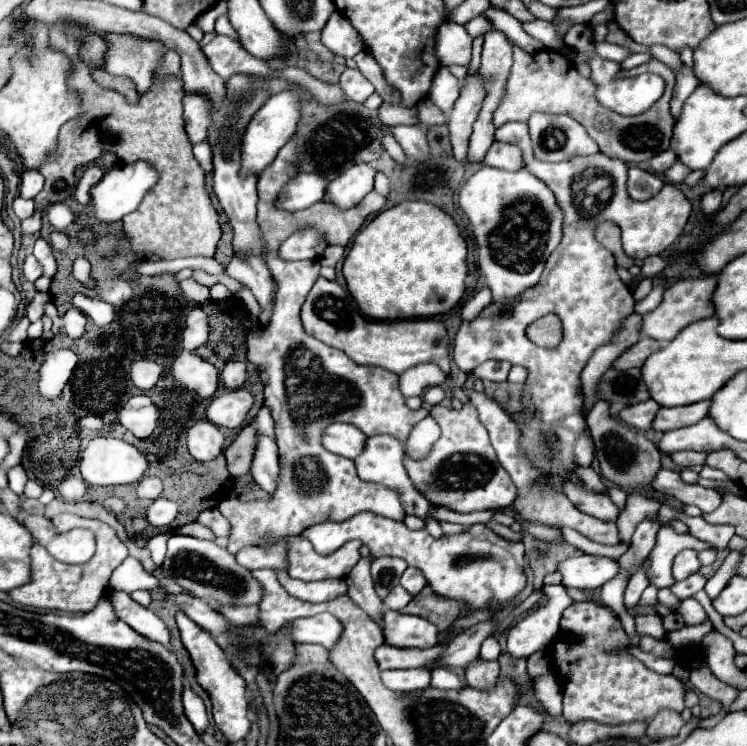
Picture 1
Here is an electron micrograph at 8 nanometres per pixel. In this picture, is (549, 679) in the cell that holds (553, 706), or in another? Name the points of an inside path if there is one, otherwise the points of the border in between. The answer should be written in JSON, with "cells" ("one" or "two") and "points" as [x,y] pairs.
{"cells":"one","points":[[549,693]]}

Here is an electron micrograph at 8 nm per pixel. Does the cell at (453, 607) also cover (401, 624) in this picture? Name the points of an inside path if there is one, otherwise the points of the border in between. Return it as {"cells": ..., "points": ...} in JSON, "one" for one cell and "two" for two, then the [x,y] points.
{"cells":"two","points":[[399,612],[401,614],[417,615],[418,617],[423,617],[424,619],[431,621],[434,625],[436,625],[436,627],[438,627],[442,635]]}

